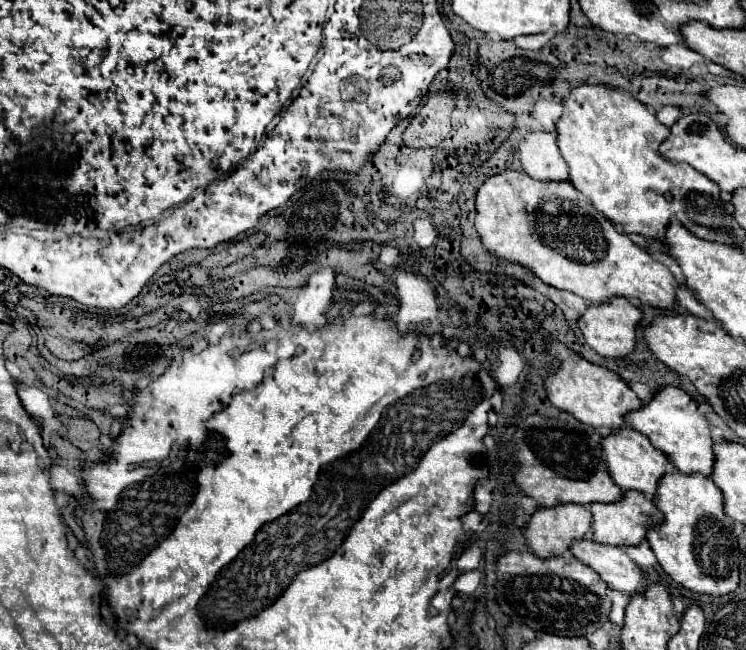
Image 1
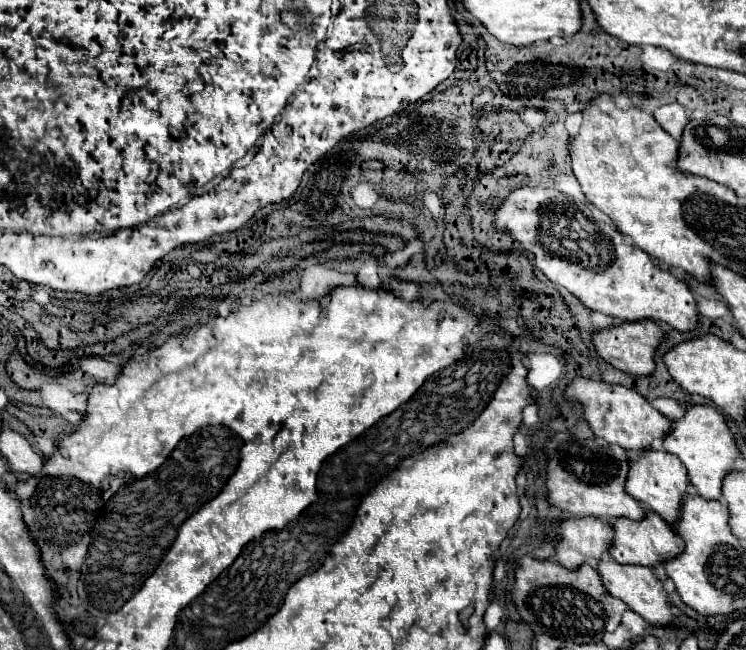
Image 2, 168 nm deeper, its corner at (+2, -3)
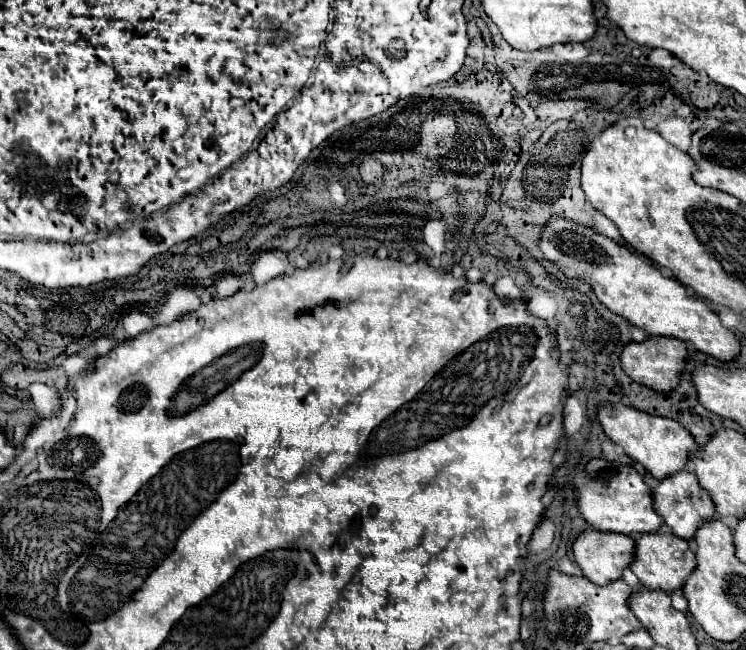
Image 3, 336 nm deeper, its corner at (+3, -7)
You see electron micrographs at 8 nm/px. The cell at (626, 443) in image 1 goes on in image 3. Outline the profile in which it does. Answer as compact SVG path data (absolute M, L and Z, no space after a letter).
M679 471L675 475L669 475L665 479L659 479L653 487L653 507L663 517L665 525L683 539L693 539L693 533L697 531L697 525L701 521L711 519L715 513L713 501L705 489L701 489L699 483L695 483L695 475L691 471Z

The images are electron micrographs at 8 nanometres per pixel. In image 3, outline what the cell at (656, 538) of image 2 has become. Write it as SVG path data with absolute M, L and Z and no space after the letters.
M655 531L655 533L643 533L635 539L635 555L629 569L637 575L637 579L645 587L663 589L671 593L673 589L683 585L683 581L693 571L693 565L695 565L695 553L693 547L689 549L689 541L667 531Z

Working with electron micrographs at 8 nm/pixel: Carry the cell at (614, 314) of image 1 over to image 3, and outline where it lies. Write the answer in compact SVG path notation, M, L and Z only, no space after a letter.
M647 337L641 343L627 343L619 355L623 371L635 381L655 391L669 391L677 387L679 373L683 369L683 359L687 355L687 345L675 337Z

